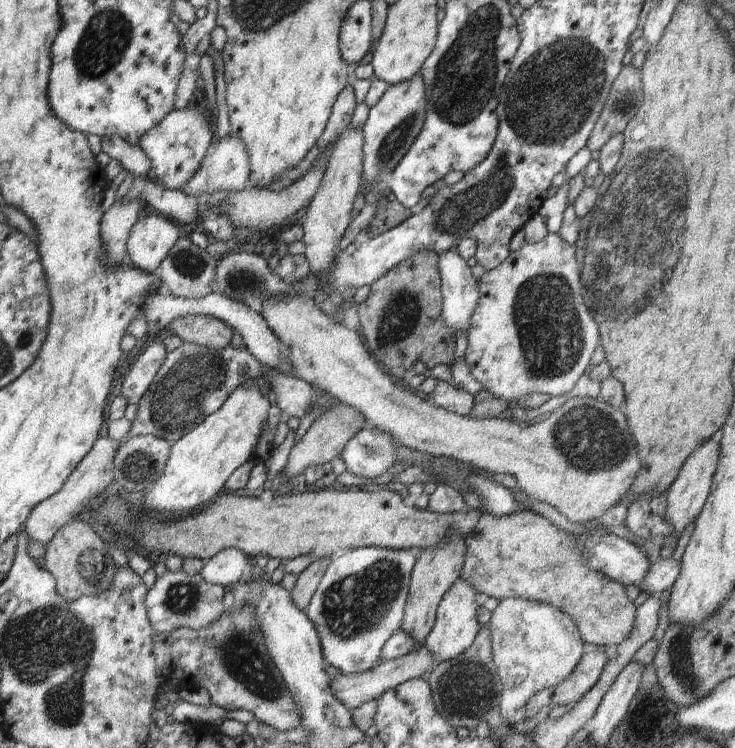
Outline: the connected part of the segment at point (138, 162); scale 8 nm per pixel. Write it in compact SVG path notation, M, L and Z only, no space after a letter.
M103 135L101 144L102 152L106 152L113 163L118 161L136 179L151 176L151 162L142 147L130 144L116 135Z

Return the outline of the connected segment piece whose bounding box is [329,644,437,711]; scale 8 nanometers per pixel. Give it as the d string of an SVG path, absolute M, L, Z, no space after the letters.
M424 644L404 656L384 661L369 671L350 673L347 675L341 674L331 678L329 680L331 692L334 693L334 696L337 697L339 701L342 701L342 704L345 704L347 709L352 711L369 700L377 699L379 696L382 696L382 693L385 693L391 688L396 688L396 686L403 682L412 679L420 679L420 676L422 676L424 672L430 672L430 670L433 669L432 666L434 666L434 664L437 664L434 655Z

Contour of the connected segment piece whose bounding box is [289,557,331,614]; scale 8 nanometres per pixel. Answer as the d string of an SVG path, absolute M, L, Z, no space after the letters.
M330 557L315 558L312 564L310 564L304 572L299 574L293 590L289 592L294 604L304 614L306 612L306 607L310 604L310 600L312 600L314 591L318 588L320 579L324 576L330 564L330 560Z

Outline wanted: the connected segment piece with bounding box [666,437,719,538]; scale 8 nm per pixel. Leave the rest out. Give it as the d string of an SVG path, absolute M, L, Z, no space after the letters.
M713 437L706 439L705 443L699 444L692 451L692 454L686 458L676 480L669 486L666 494L667 513L673 528L672 534L675 537L679 538L681 536L684 528L686 528L688 523L695 520L707 501L708 495L711 492L712 479L717 469L718 457L719 444L717 444Z

